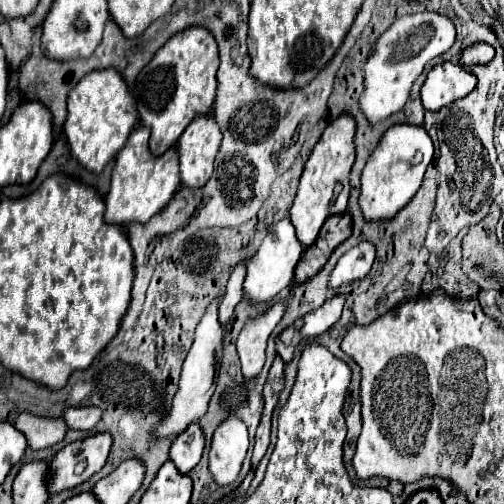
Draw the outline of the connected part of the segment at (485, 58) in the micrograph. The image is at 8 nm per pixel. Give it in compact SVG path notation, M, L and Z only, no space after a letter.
M473 43L463 49L461 53L461 63L471 67L471 65L485 65L495 57L495 49L489 43Z

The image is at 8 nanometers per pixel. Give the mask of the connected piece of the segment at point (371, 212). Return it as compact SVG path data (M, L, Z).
M403 123L387 129L361 175L359 207L365 221L393 219L419 191L425 169L431 161L433 161L433 143L423 127Z

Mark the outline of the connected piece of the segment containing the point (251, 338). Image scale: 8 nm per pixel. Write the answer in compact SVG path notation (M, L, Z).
M275 303L265 315L249 319L237 337L237 353L241 359L241 373L245 379L253 379L265 365L265 345L275 325L285 313L285 303Z

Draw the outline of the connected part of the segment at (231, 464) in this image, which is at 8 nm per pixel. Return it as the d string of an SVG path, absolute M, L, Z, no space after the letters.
M229 415L229 419L219 423L213 433L213 445L209 453L209 471L217 485L223 487L237 479L247 447L247 425L239 417Z

